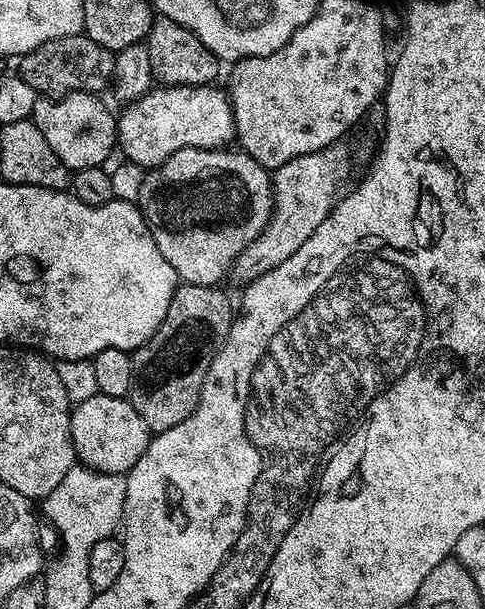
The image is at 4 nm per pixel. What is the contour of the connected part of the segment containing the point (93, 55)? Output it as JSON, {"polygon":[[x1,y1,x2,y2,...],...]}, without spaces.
{"polygon":[[80,33,61,37,57,41,48,41,45,45,33,49,18,60,17,73,25,80,26,84,33,85,36,96,39,97,62,97,78,91,93,95,103,93,106,87,108,90,112,86,115,77,115,56,116,52,97,45,97,41,93,41,88,35]]}

